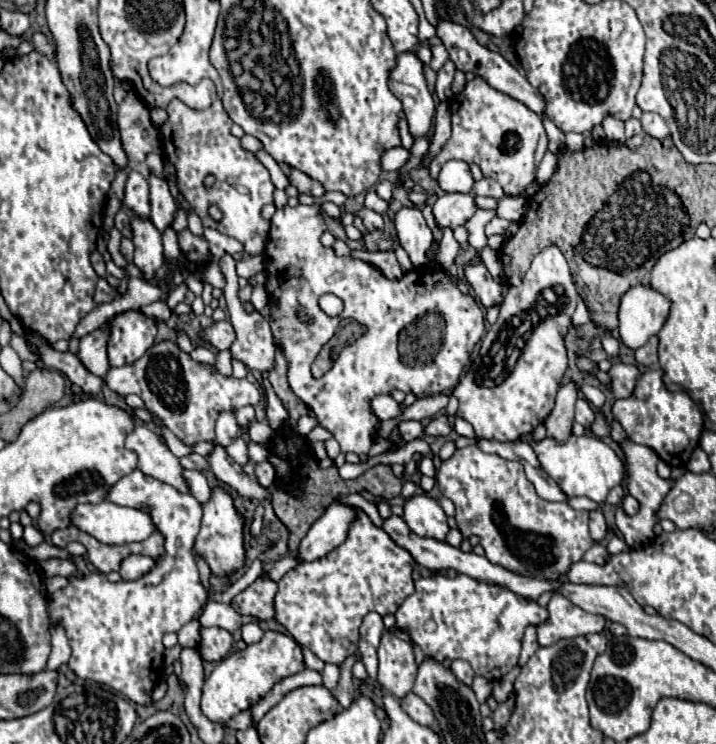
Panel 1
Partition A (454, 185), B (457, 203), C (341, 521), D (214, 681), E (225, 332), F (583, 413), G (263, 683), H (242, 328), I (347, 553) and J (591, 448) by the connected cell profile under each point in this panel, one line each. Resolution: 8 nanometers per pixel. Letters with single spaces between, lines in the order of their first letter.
A
B
C
D G
E
F
H
I
J

